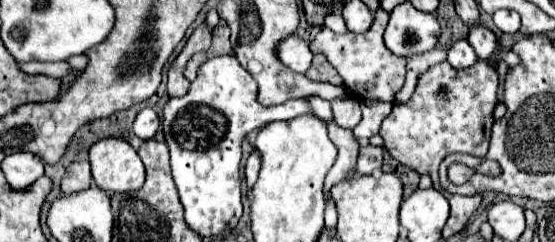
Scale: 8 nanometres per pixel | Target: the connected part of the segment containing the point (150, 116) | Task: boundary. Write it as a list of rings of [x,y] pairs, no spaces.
[[[145,108],[137,114],[135,122],[133,122],[133,132],[141,138],[141,140],[151,140],[155,138],[157,130],[161,128],[161,120],[157,116],[157,112],[153,108]]]

